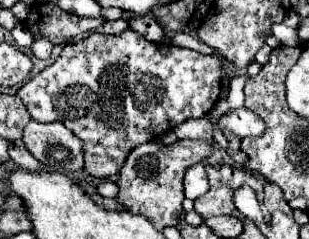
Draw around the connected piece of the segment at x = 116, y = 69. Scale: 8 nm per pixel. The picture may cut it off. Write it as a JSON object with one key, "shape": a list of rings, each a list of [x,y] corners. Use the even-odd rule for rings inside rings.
{"shape":[[[130,28],[114,36],[94,32],[86,40],[66,44],[56,62],[26,82],[18,90],[18,96],[36,122],[62,122],[82,140],[84,170],[92,178],[114,180],[136,146],[152,142],[164,132],[174,130],[180,122],[202,118],[212,110],[222,90],[220,66],[222,58],[218,54],[202,56],[194,50],[184,50],[172,44],[154,44]]]}

